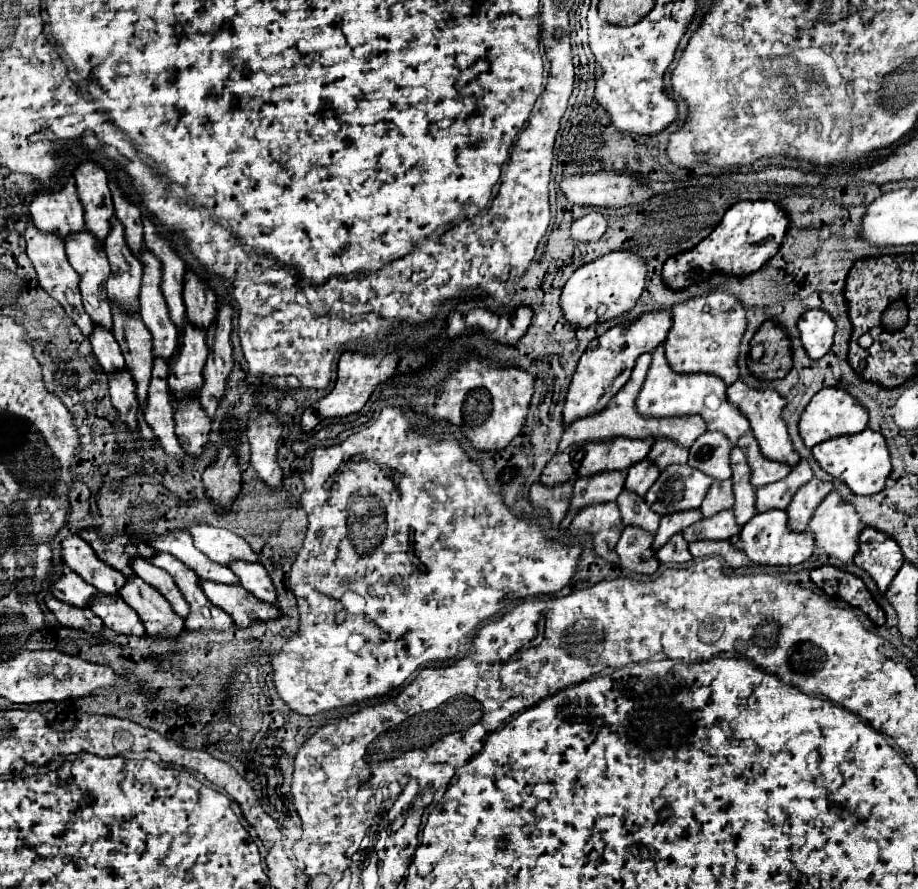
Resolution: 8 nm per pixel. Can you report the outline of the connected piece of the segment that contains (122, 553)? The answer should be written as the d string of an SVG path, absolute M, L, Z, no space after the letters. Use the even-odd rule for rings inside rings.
M81 533L81 539L85 539L93 551L97 553L97 557L101 561L105 561L107 565L115 567L117 571L121 571L125 577L133 577L133 567L131 561L135 557L141 559L151 559L157 551L151 545L145 543L133 543L133 545L125 545L125 541L101 541L101 537L97 537L97 533Z

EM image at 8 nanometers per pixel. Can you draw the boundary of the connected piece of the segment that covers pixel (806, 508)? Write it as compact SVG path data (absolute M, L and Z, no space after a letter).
M813 477L813 481L809 481L809 485L803 485L793 501L789 503L789 509L787 511L787 525L791 531L795 533L803 533L807 529L807 523L815 511L815 507L825 499L825 495L829 495L833 489L833 483L825 483L825 481L819 481Z

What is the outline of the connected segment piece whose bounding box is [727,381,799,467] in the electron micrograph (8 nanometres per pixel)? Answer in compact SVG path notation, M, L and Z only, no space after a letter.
M735 381L731 387L727 387L727 399L747 417L747 421L751 423L751 431L759 443L759 449L767 459L787 463L791 467L799 463L799 455L793 451L793 445L787 435L787 425L781 419L781 409L785 407L785 399L779 393L775 393L773 389L761 389L761 391L749 389L743 381Z

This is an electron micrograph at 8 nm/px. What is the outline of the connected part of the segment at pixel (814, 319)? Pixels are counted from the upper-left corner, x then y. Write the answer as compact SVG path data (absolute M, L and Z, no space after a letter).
M809 309L799 317L799 333L801 333L801 343L811 359L821 359L829 347L833 345L833 335L835 335L835 323L833 319L821 311L821 309Z

